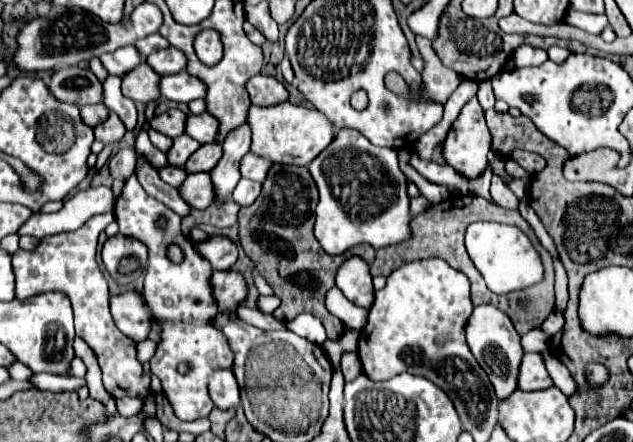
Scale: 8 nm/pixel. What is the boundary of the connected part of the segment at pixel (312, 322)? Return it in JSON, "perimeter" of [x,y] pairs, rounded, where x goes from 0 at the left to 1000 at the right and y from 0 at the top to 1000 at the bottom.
{"perimeter":[[[477,708],[474,717],[461,722],[455,735],[452,735],[458,749],[464,749],[468,758],[477,758],[502,781],[509,781],[515,771],[515,753],[512,753],[512,740],[506,735],[506,726],[490,713],[490,708]]]}

